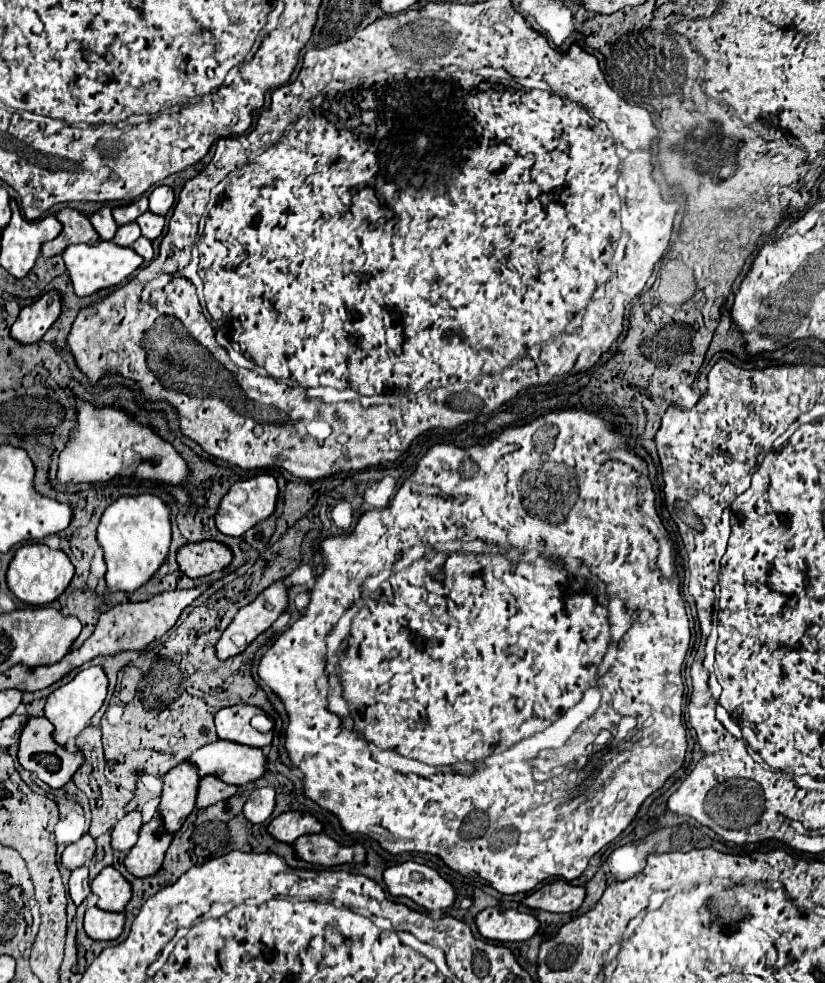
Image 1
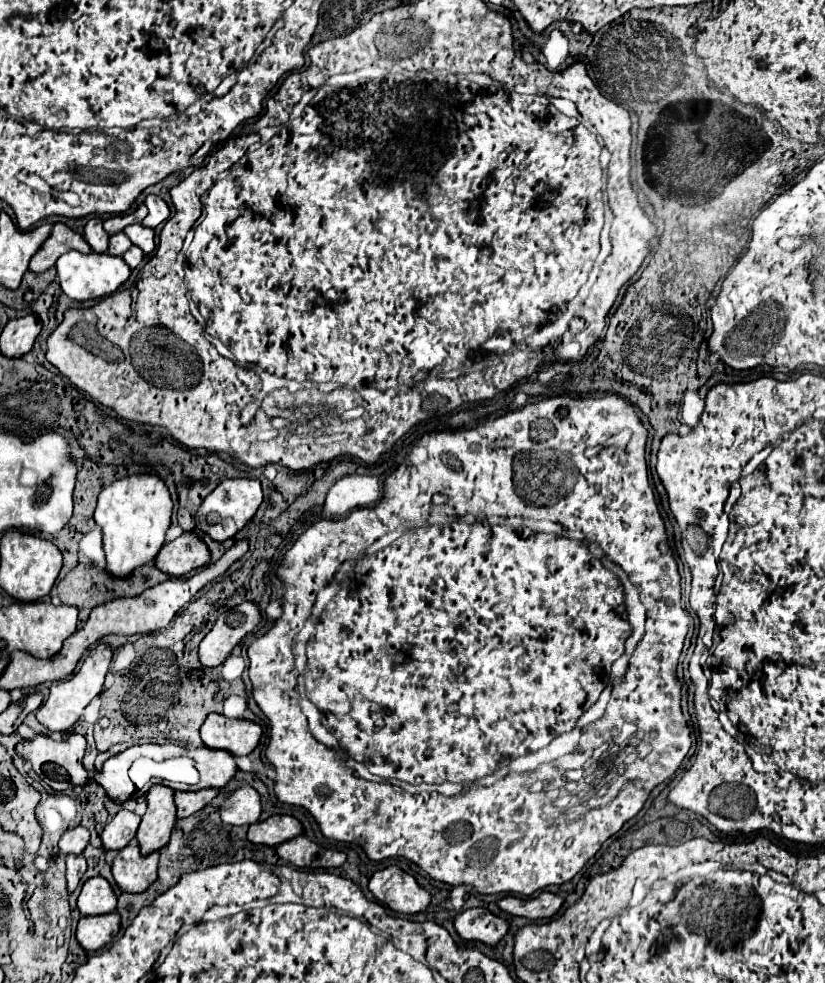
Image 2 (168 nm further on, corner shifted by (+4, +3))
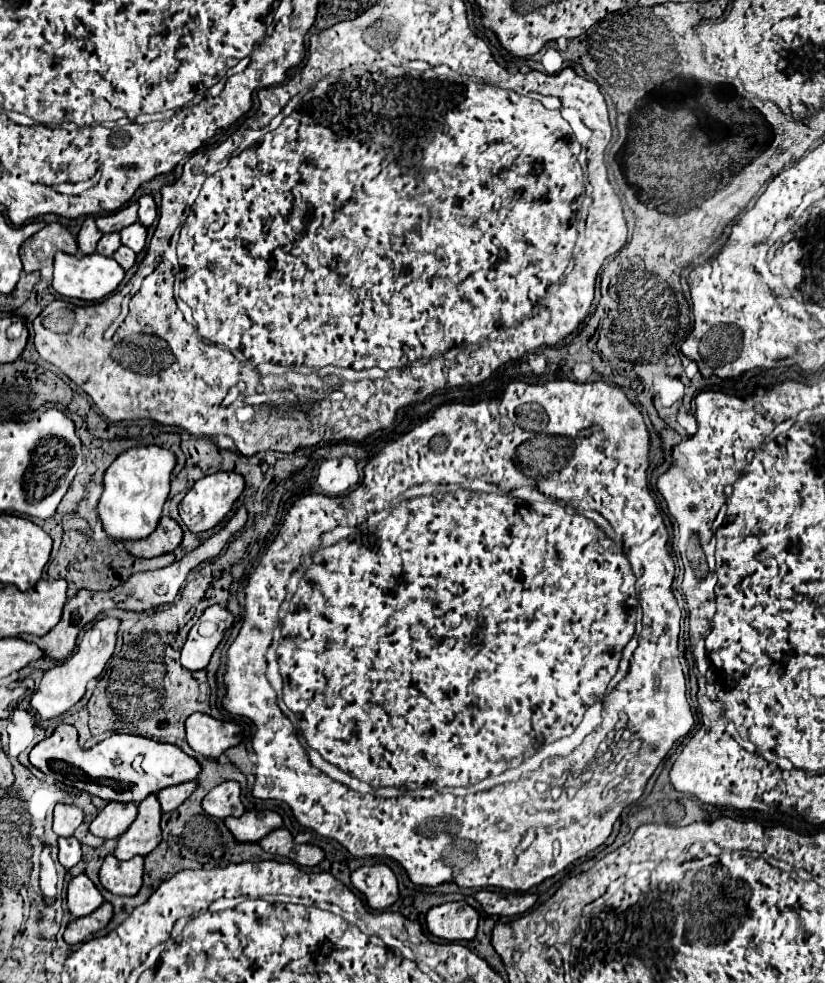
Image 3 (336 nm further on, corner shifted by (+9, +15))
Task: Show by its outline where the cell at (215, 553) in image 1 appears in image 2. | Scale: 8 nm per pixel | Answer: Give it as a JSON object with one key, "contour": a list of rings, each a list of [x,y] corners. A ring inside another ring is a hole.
{"contour":[[[182,533],[172,543],[166,543],[156,557],[156,567],[172,577],[182,577],[208,563],[210,563],[210,549],[194,533]]]}

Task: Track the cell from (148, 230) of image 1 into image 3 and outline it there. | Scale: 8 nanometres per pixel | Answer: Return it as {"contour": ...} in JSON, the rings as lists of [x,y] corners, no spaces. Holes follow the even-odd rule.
{"contour":[[[137,223],[137,225],[129,225],[129,229],[121,231],[121,241],[125,247],[133,249],[135,253],[139,253],[145,247],[145,237],[147,237],[147,229]]]}

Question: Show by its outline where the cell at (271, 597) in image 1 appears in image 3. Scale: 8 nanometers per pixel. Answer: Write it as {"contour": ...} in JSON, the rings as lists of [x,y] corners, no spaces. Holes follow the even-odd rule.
{"contour":[[[221,605],[209,607],[191,627],[189,637],[181,649],[183,669],[189,671],[205,669],[213,651],[221,643],[225,629],[229,629],[231,625],[233,625],[233,615],[225,607]]]}

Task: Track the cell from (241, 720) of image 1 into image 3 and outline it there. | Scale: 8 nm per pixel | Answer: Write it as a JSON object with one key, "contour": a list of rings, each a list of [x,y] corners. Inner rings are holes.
{"contour":[[[193,713],[185,721],[185,741],[195,753],[217,759],[229,747],[235,747],[243,739],[243,729],[231,721],[217,721],[205,713]]]}

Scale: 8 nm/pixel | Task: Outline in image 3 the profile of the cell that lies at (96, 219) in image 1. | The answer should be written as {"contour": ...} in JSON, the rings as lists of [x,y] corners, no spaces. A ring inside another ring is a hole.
{"contour":[[[87,217],[85,223],[83,223],[83,227],[81,227],[81,231],[79,231],[79,235],[77,235],[79,251],[83,255],[95,253],[95,247],[99,243],[99,239],[101,239],[101,231],[95,229],[95,219],[93,217]]]}

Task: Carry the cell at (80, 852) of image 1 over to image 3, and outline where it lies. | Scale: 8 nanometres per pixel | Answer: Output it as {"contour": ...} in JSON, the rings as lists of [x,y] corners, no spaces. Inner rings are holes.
{"contour":[[[57,805],[55,807],[55,819],[53,819],[53,831],[61,837],[73,835],[73,831],[83,823],[83,811],[75,805]]]}

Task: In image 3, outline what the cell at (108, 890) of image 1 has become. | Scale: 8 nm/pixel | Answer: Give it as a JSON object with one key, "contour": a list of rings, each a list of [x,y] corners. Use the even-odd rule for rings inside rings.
{"contour":[[[81,873],[69,881],[67,907],[75,919],[93,913],[101,903],[103,903],[103,897],[101,897],[99,889],[91,883],[91,879],[85,873]]]}

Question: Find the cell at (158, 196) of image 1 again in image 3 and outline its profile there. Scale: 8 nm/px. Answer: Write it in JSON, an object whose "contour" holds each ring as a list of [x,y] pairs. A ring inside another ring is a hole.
{"contour":[[[141,195],[137,199],[137,203],[139,203],[139,223],[143,227],[151,227],[155,217],[157,217],[157,207],[155,207],[153,197],[151,195]]]}

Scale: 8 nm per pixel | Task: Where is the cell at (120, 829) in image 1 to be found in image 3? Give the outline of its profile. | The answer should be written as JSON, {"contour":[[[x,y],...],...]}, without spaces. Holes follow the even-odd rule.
{"contour":[[[107,803],[91,821],[91,833],[103,839],[117,839],[137,817],[135,803]]]}

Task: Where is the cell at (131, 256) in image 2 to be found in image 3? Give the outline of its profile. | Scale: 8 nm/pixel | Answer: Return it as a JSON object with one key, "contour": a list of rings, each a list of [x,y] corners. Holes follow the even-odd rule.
{"contour":[[[121,247],[121,249],[117,249],[117,253],[115,253],[113,257],[117,259],[117,263],[119,263],[125,271],[129,271],[129,269],[135,265],[135,259],[137,259],[137,255],[135,255],[129,247]]]}

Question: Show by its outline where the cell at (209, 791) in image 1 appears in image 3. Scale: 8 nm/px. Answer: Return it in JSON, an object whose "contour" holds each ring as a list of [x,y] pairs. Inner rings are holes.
{"contour":[[[189,781],[183,785],[175,785],[175,787],[165,787],[163,791],[157,793],[157,801],[161,805],[163,813],[169,813],[173,809],[177,809],[193,791],[195,791],[197,781]]]}

